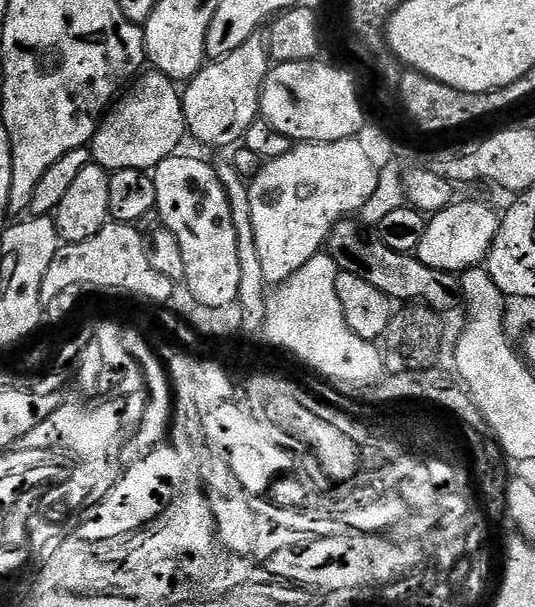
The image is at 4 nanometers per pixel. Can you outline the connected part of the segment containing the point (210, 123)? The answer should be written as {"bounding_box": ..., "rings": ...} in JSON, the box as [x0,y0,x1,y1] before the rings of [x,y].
{"bounding_box":[181,40,272,146],"rings":[[[251,40],[240,44],[228,56],[210,60],[203,65],[195,78],[181,91],[183,120],[189,137],[203,142],[206,146],[226,146],[239,141],[246,129],[259,117],[258,91],[266,73],[270,70],[272,59],[263,43]]]}

